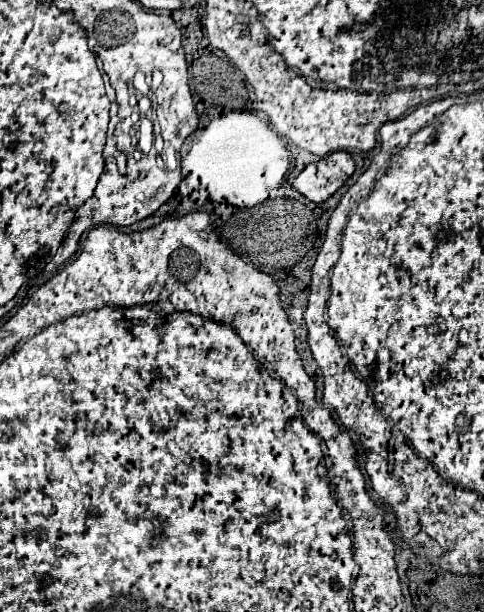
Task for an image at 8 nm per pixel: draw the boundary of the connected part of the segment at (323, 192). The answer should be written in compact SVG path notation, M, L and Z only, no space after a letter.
M336 151L316 163L306 165L292 185L310 201L322 203L330 195L334 195L352 173L354 173L352 155L346 151Z

